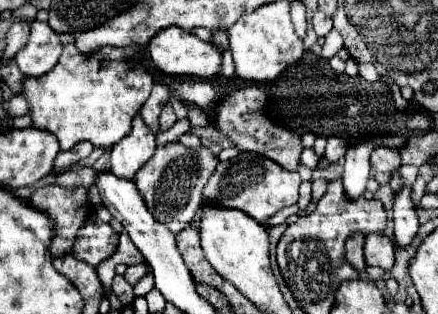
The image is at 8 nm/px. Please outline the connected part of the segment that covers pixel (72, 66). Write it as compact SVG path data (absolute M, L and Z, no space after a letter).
M64 34L60 36L60 40L62 40L64 50L58 64L40 78L22 80L20 96L24 96L30 106L32 126L52 132L58 138L62 150L70 150L76 142L82 142L82 140L88 140L98 148L112 148L130 132L132 118L138 114L140 106L144 104L144 100L150 96L150 90L152 90L152 76L144 70L144 66L132 64L128 60L134 54L138 54L142 48L136 48L136 44L132 48L104 46L104 48L98 48L92 56L84 56L76 48L72 34Z

